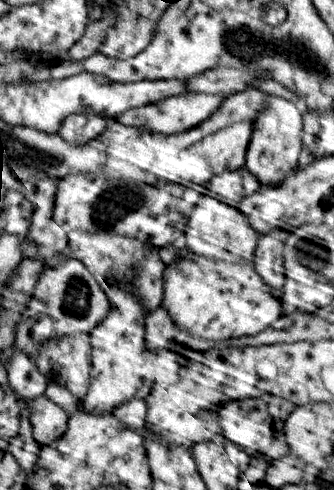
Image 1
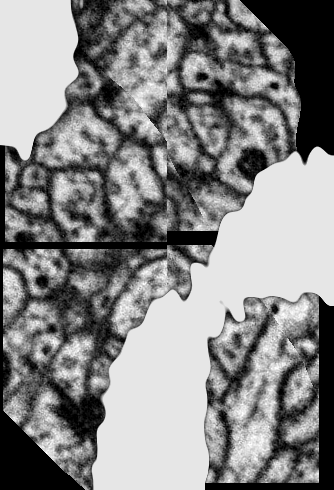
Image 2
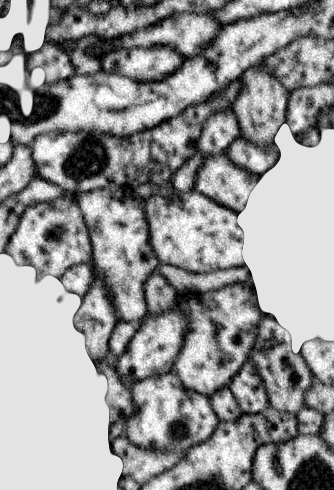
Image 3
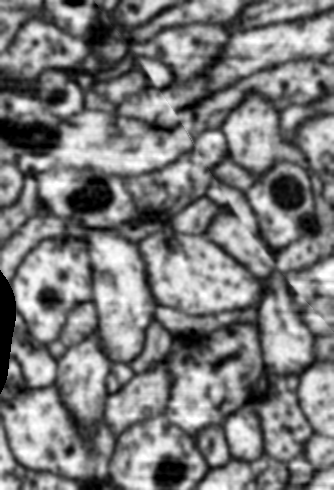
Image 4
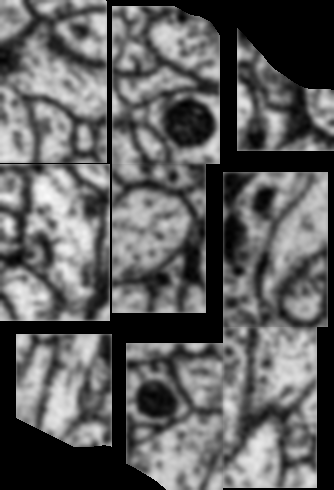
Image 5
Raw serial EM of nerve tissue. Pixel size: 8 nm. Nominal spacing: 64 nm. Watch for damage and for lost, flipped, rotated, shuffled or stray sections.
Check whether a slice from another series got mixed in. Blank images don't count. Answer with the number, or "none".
none

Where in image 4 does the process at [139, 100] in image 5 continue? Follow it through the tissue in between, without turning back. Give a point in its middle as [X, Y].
[39, 368]

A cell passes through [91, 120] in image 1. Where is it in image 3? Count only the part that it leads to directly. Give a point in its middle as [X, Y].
[49, 63]

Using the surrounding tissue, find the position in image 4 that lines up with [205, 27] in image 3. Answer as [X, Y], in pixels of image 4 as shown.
[201, 38]

